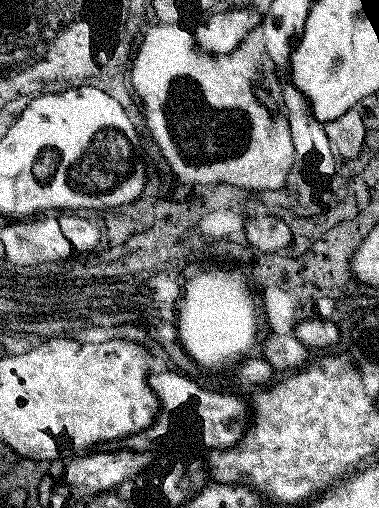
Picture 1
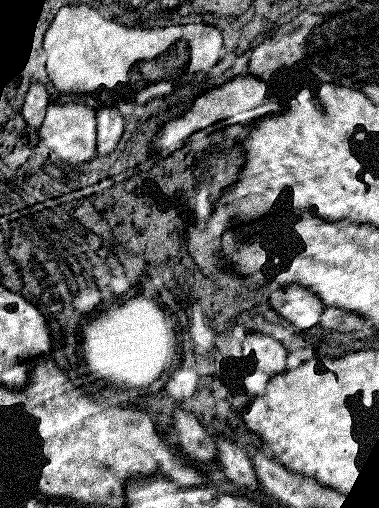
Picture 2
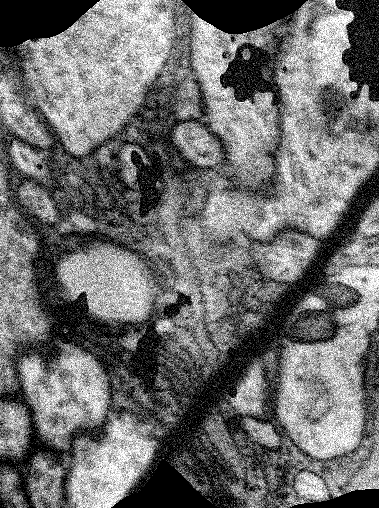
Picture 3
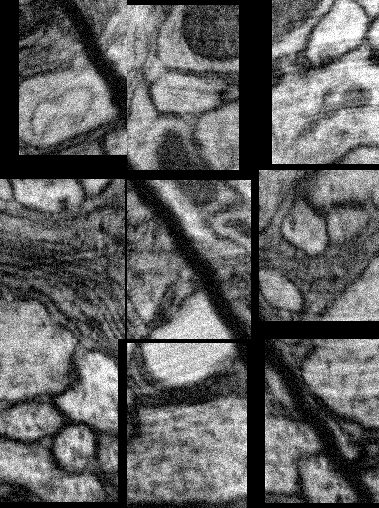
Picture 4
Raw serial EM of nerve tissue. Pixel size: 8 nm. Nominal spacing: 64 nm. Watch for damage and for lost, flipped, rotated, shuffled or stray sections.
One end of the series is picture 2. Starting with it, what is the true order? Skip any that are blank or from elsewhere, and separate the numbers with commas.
2, 3, 4, 1

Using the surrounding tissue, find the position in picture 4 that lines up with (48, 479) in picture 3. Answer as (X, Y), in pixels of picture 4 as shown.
(24, 420)

